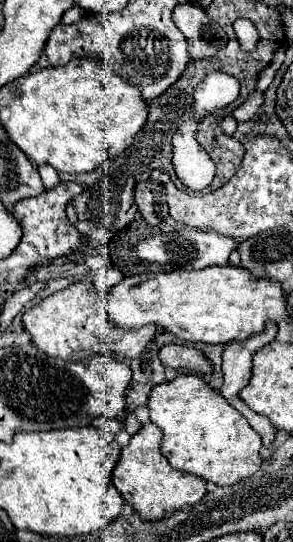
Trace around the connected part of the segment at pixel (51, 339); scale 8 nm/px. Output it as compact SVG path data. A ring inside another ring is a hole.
M73 283L43 301L37 303L37 307L25 311L23 315L23 327L31 333L33 345L45 353L47 357L59 357L63 361L85 361L93 355L121 355L129 359L141 357L141 353L147 349L149 341L155 335L155 325L147 325L143 329L133 329L123 333L121 329L115 329L103 313L99 313L99 301L103 301L103 293L99 293L91 283Z

